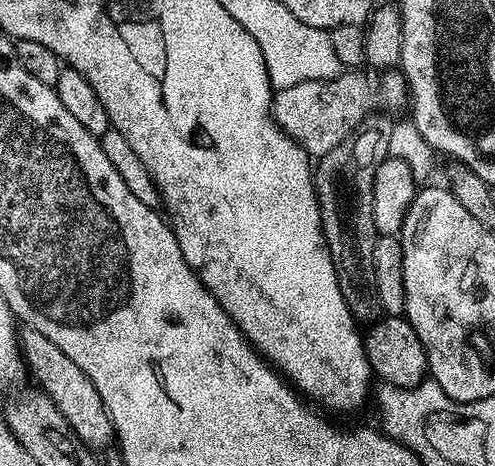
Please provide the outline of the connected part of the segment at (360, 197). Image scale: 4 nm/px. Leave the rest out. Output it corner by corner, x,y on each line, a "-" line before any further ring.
374,114
368,116
357,128
353,135
348,136
341,143
340,151
347,156
352,156
359,165
355,170
355,186
357,188
356,208
351,216
349,224
339,218
339,206
331,194
331,182
333,170
330,157
322,157
316,165
314,183
317,190
317,203
320,206
321,229
327,242
328,252
331,254
332,265
335,266
336,278
339,282
339,290
352,312
353,319
362,323
373,323
380,319
380,305
369,293
362,290
363,274
361,266
366,265
368,252
377,245
378,230
374,222
374,176
377,173
377,165
388,159
391,149
389,143
393,140
393,124
388,115

